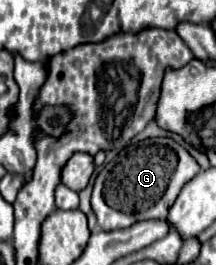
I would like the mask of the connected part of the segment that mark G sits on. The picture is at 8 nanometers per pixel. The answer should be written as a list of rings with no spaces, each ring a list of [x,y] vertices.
[[[150,138],[124,148],[96,176],[92,190],[92,210],[104,232],[124,230],[136,222],[168,216],[180,188],[198,174],[196,160],[172,138]]]

